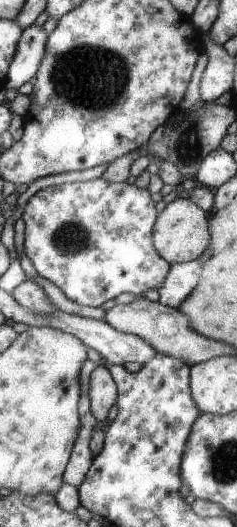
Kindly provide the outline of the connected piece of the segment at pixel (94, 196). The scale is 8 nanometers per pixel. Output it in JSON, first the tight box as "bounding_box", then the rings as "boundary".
{"bounding_box":[20,176,170,306],"boundary":[[[103,176],[40,190],[20,214],[25,224],[24,251],[39,276],[54,282],[71,300],[83,306],[103,306],[107,300],[122,292],[141,297],[149,288],[159,289],[170,264],[160,257],[152,245],[151,226],[155,226],[157,212],[149,193],[147,189],[125,181],[107,182]]]}

